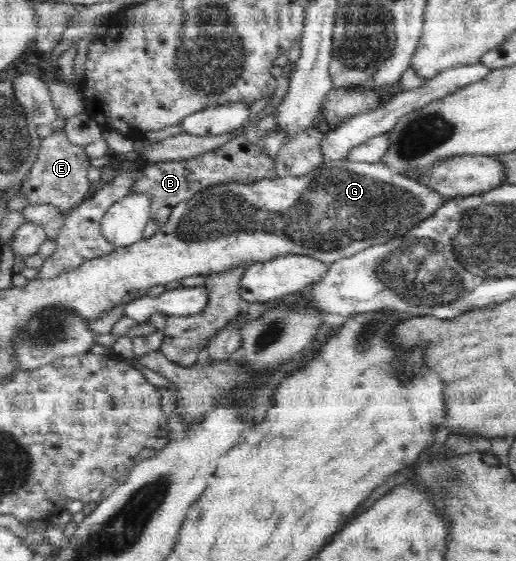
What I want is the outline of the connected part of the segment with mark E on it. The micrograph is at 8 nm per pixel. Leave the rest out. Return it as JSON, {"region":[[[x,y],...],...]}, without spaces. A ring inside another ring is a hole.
{"region":[[[62,129],[54,131],[40,143],[37,161],[33,164],[29,175],[21,184],[21,193],[29,201],[29,205],[51,204],[59,212],[67,213],[84,202],[95,185],[87,178],[91,158],[84,152],[83,147],[69,143],[66,133]]]}

